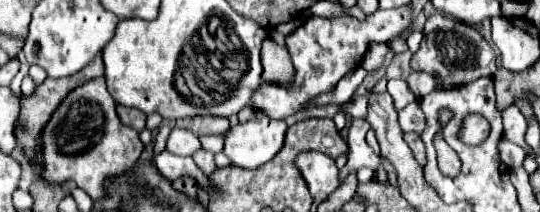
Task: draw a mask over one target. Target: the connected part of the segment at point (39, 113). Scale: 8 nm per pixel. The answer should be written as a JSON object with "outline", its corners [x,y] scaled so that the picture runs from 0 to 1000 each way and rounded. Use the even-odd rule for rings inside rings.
{"outline":[[[187,245],[176,264],[176,283],[169,302],[161,302],[161,321],[146,330],[139,358],[124,358],[124,368],[109,368],[109,377],[94,377],[87,368],[76,406],[69,406],[65,443],[46,462],[39,453],[39,538],[35,538],[35,575],[31,575],[31,670],[46,698],[46,726],[54,745],[61,745],[61,717],[69,698],[72,670],[72,632],[80,613],[80,594],[87,585],[87,566],[94,557],[94,538],[102,528],[102,509],[113,491],[113,472],[143,406],[157,396],[169,368],[191,358],[191,283],[187,283]],[[46,575],[50,604],[35,613],[35,585]]]}

